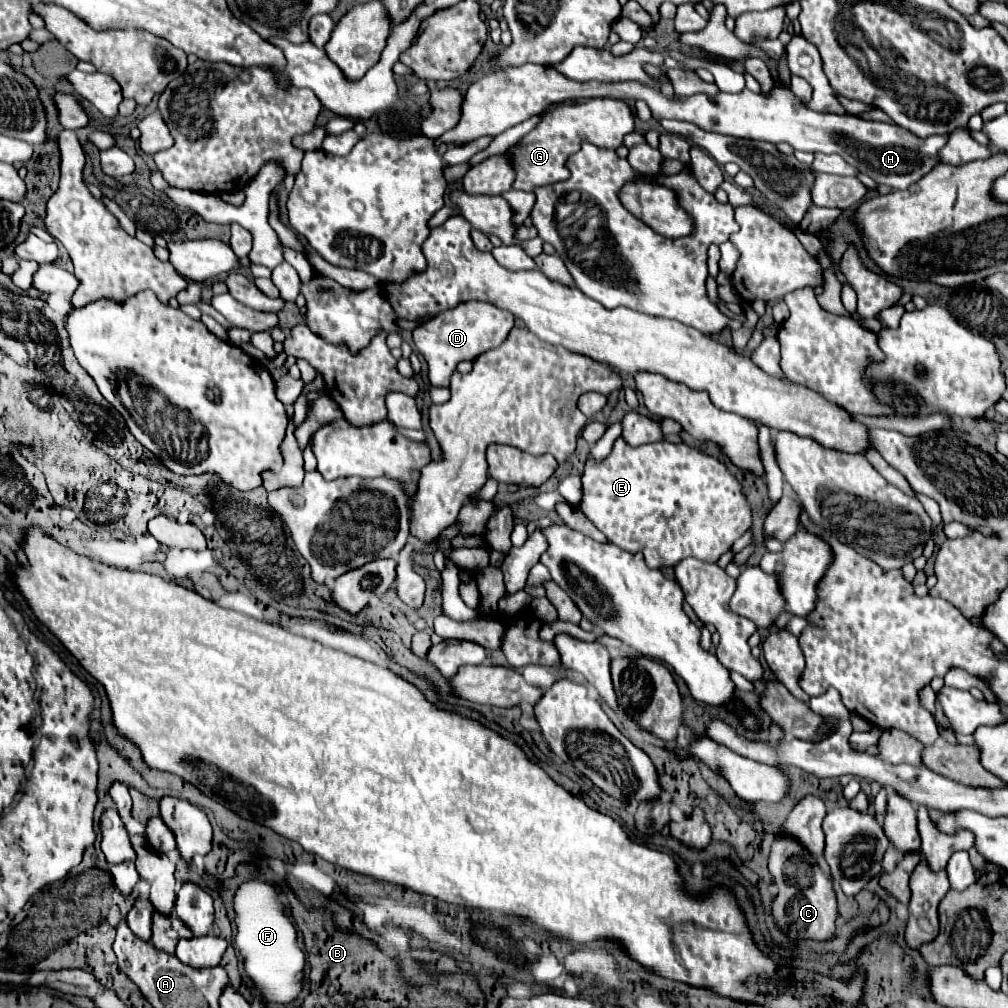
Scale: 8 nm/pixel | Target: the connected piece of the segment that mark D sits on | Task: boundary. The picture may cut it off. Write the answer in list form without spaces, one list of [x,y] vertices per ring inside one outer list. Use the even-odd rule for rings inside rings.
[[[463,302],[437,316],[437,326],[425,322],[413,330],[413,342],[429,366],[429,382],[435,387],[449,387],[451,374],[461,360],[475,360],[489,348],[499,346],[513,328],[513,314],[487,302]]]

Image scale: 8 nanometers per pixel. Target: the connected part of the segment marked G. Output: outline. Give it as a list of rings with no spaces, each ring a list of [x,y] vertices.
[[[589,98],[589,102],[579,102],[575,106],[559,106],[543,116],[543,122],[529,132],[523,142],[511,148],[515,156],[517,178],[513,188],[531,192],[537,186],[555,184],[567,180],[567,158],[575,154],[583,142],[591,142],[601,148],[619,148],[623,144],[623,136],[635,130],[635,116],[627,102],[617,98]]]

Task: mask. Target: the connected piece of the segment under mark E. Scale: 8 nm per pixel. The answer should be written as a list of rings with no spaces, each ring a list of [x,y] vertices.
[[[619,436],[607,458],[587,458],[581,484],[583,496],[579,510],[607,536],[609,542],[621,546],[623,550],[643,552],[645,562],[651,568],[669,568],[687,556],[717,564],[717,560],[731,550],[733,542],[751,528],[753,520],[753,510],[743,494],[741,482],[723,462],[687,444],[655,442],[631,446]]]

